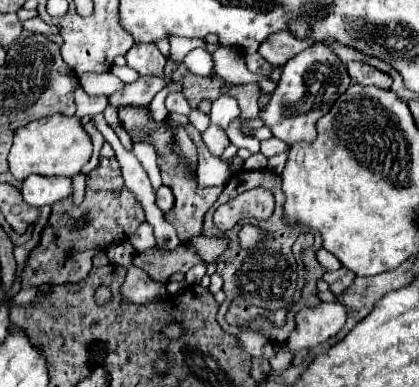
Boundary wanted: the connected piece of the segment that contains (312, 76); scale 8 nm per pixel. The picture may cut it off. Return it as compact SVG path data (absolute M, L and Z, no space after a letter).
M318 40L310 46L310 50L302 50L298 58L292 58L286 62L286 66L282 66L282 78L278 80L276 90L270 94L270 102L260 108L258 116L266 126L270 126L272 134L284 140L288 146L300 140L312 142L316 138L316 120L322 118L326 110L330 110L330 106L346 92L348 84L350 76L346 66L338 62L338 56L328 42Z

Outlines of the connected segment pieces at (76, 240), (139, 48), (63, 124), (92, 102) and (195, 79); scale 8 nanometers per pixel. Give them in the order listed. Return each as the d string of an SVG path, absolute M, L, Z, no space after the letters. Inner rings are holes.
M110 144L102 146L98 166L92 172L88 172L88 176L86 176L84 202L76 206L72 196L66 202L72 206L72 210L68 212L68 218L58 220L54 214L50 214L48 224L40 234L38 246L30 252L28 262L20 276L22 288L40 286L44 282L52 282L52 284L80 282L82 278L88 276L88 272L92 268L92 258L98 252L104 252L114 242L128 240L136 232L138 224L144 222L144 210L142 210L140 202L124 186L124 178L120 174L120 164L118 164ZM82 214L88 216L88 224L82 230L70 228L70 224L74 224L74 220L80 218ZM50 244L54 244L52 250L48 250Z
M134 44L126 52L126 62L142 76L162 76L166 66L166 58L160 54L156 44Z
M52 114L40 120L34 120L14 132L14 144L8 156L10 172L14 178L24 180L30 174L42 176L72 176L88 164L92 156L92 140L86 134L82 120L66 114Z
M80 84L74 92L74 100L76 100L76 116L78 118L100 114L108 106L108 96L90 96L84 92L84 88Z
M184 64L178 66L178 70L172 74L172 80L180 80L184 82L184 96L188 100L188 104L192 108L198 106L200 100L208 98L208 100L214 100L220 96L220 88L222 86L228 86L226 82L218 80L218 78L200 78L200 76L194 76L188 72L188 68Z

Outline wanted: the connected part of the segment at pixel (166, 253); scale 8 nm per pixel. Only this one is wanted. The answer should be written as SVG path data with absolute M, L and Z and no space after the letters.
M180 244L176 250L150 248L146 252L136 254L132 260L134 266L144 268L154 280L160 280L160 282L166 282L168 276L174 272L188 272L198 262L202 260L186 244Z

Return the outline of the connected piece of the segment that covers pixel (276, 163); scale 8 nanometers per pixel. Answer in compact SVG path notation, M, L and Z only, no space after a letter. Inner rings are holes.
M287 152L280 153L278 155L268 158L267 170L274 172L275 174L280 175L283 171L283 168L286 165L287 161Z

